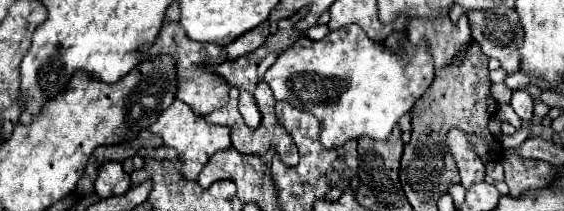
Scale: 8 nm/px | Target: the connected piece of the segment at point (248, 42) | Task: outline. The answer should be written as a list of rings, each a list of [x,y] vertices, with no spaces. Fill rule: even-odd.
[[[265,21],[265,23],[261,23],[259,27],[247,31],[247,33],[241,35],[239,39],[235,39],[235,43],[229,43],[229,45],[225,47],[227,57],[229,57],[229,59],[237,59],[237,57],[241,57],[241,55],[247,55],[247,53],[255,51],[257,47],[263,45],[263,41],[267,39],[267,35],[269,35],[269,31],[267,31],[267,21]]]

